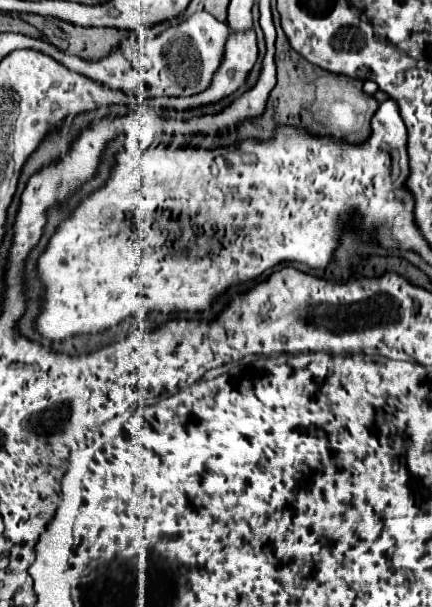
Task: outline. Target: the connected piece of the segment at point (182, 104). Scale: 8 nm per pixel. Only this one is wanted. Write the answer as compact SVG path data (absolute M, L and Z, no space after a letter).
M231 31L229 39L227 39L227 47L225 47L225 55L223 55L223 63L219 67L219 71L215 73L215 83L211 83L211 87L195 97L156 97L148 101L150 107L175 109L175 111L189 111L189 109L197 109L203 105L213 105L225 97L229 97L231 93L235 93L247 79L249 71L253 69L255 61L257 61L259 49L257 49L257 39L255 39L255 31L245 31L245 33L235 33Z

